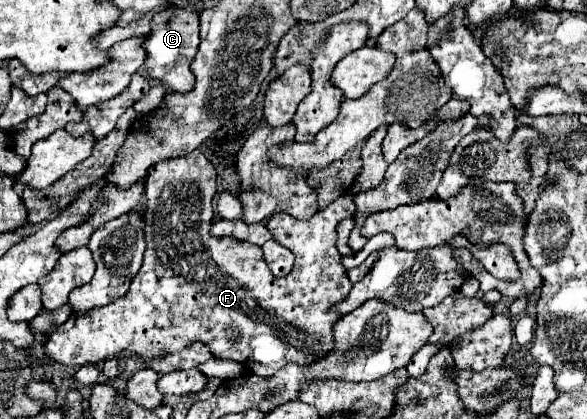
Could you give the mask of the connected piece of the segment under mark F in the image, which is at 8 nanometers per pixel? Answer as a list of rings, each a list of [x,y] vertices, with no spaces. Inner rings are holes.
[[[196,150],[196,152],[190,152],[186,156],[180,156],[180,158],[168,158],[168,160],[162,160],[158,164],[154,164],[146,176],[146,212],[144,212],[144,236],[146,236],[146,252],[144,252],[144,262],[140,266],[140,272],[138,276],[134,276],[132,280],[132,288],[128,292],[128,296],[122,296],[118,298],[114,304],[106,306],[106,308],[98,308],[94,312],[88,312],[86,316],[70,316],[64,324],[56,326],[56,330],[52,332],[52,336],[48,338],[46,342],[46,354],[52,358],[52,360],[58,360],[66,366],[82,366],[82,364],[96,364],[96,362],[102,362],[110,356],[114,356],[116,352],[134,352],[142,358],[156,358],[156,356],[166,356],[166,354],[172,354],[172,352],[180,352],[182,348],[194,344],[194,342],[202,342],[214,358],[218,360],[234,360],[238,364],[244,366],[246,372],[250,374],[258,374],[258,376],[270,376],[274,374],[276,370],[280,370],[282,366],[294,362],[294,364],[310,364],[314,360],[320,360],[322,356],[326,356],[328,348],[332,348],[332,336],[330,336],[330,328],[334,324],[334,320],[340,318],[340,314],[336,312],[330,312],[330,306],[336,304],[338,300],[342,300],[342,296],[346,296],[346,292],[350,292],[352,288],[352,282],[348,280],[346,276],[346,270],[340,262],[340,254],[336,250],[336,224],[344,218],[350,218],[354,216],[354,202],[352,202],[352,192],[346,192],[342,194],[338,200],[334,200],[328,208],[324,210],[318,210],[310,220],[296,220],[292,218],[290,214],[274,214],[272,218],[268,218],[266,226],[268,230],[272,232],[274,240],[282,246],[288,246],[288,250],[294,252],[296,256],[296,262],[294,262],[294,268],[288,276],[284,278],[276,278],[272,276],[272,272],[268,272],[266,268],[266,262],[262,260],[262,250],[260,246],[252,246],[252,244],[246,244],[246,242],[240,242],[240,240],[234,240],[234,238],[214,238],[210,236],[210,224],[212,224],[212,198],[216,194],[216,170],[214,166],[206,160],[206,156]]]

